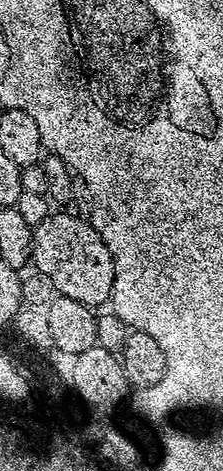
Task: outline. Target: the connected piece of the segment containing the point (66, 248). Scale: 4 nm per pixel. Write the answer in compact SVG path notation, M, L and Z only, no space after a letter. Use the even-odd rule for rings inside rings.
M51 213L40 226L34 228L34 254L32 267L35 272L48 277L58 295L72 297L84 305L98 309L112 293L114 262L108 245L94 228L93 222L77 219L74 215Z

